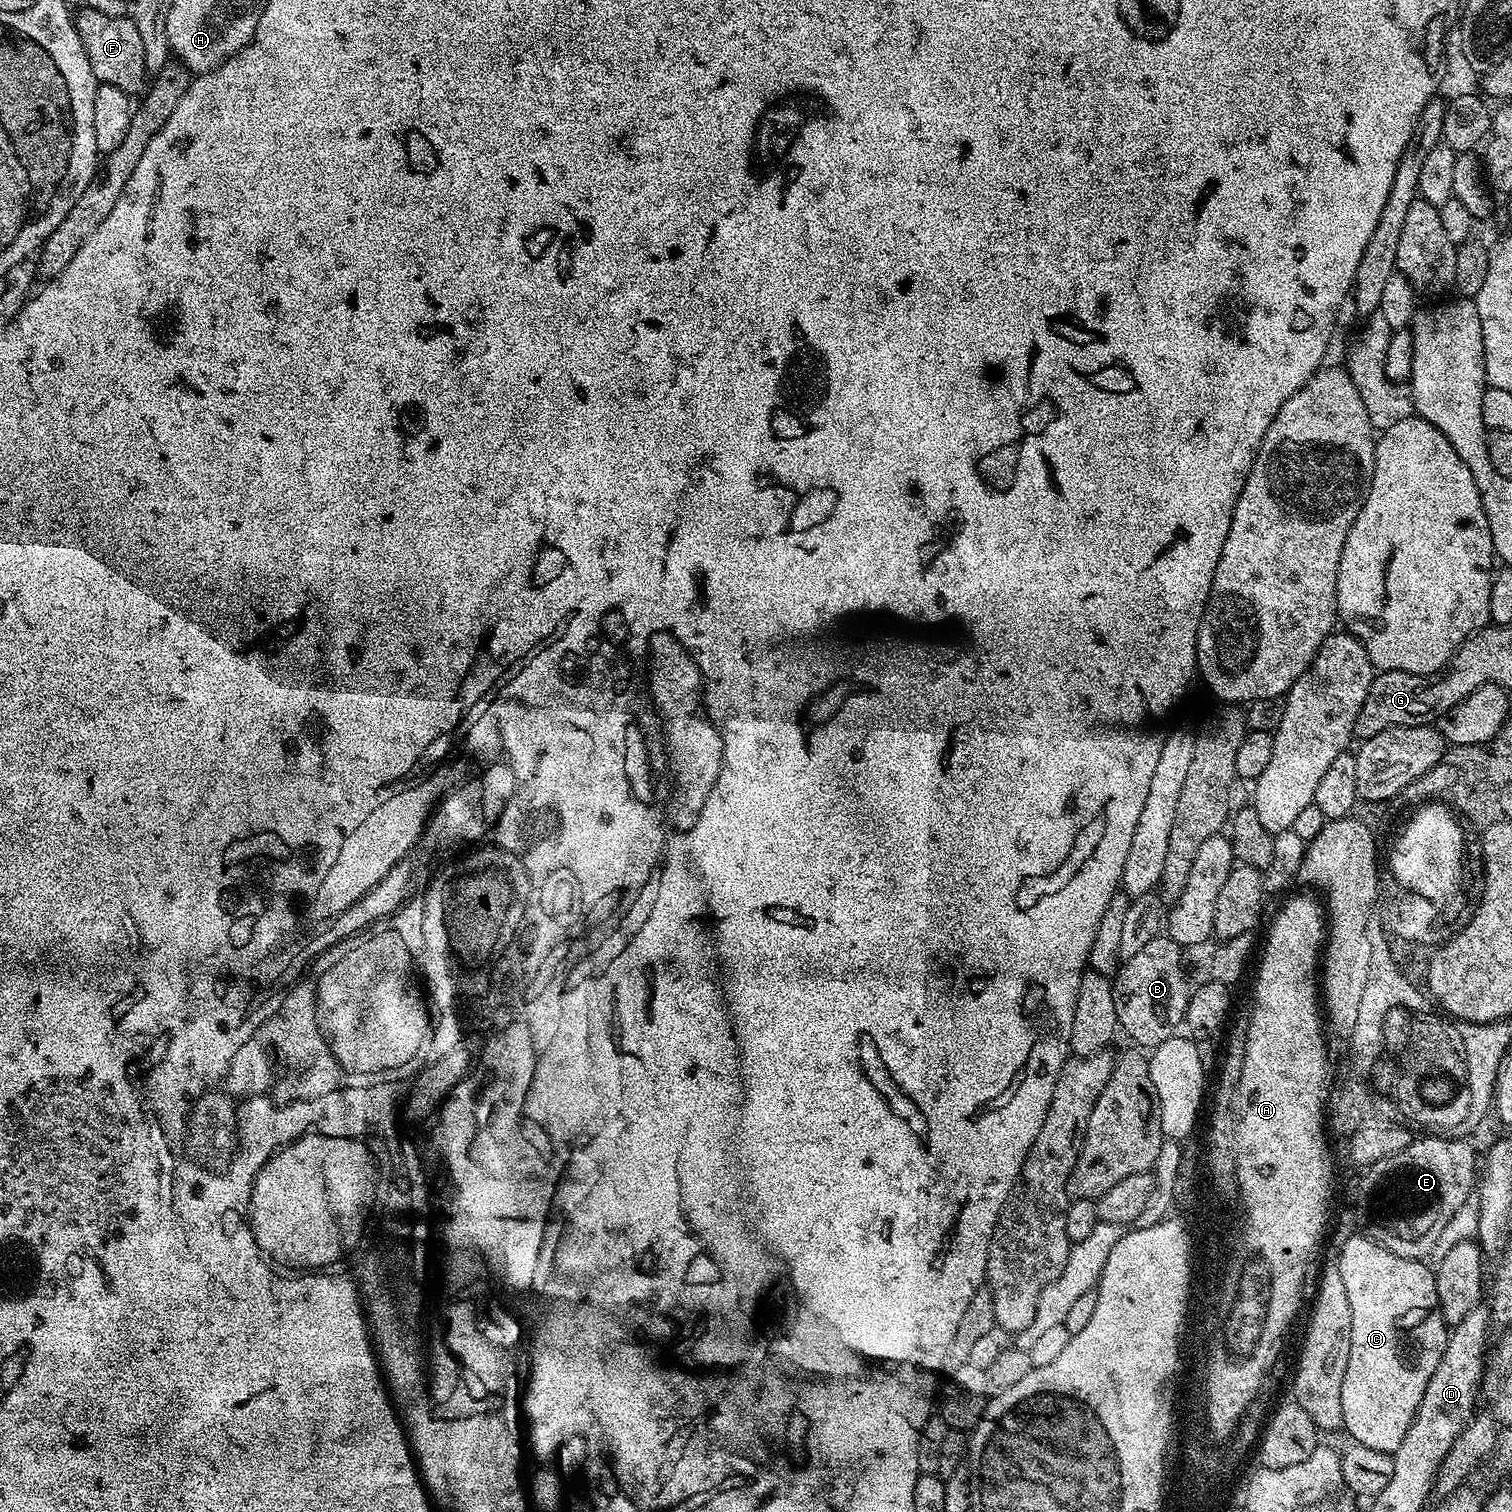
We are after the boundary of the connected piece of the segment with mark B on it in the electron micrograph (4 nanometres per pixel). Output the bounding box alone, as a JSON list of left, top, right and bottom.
[1112,934,1190,1050]

